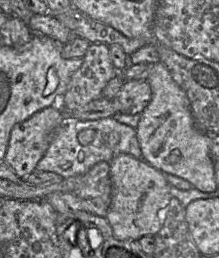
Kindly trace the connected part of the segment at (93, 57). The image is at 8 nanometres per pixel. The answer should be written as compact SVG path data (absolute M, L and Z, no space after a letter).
M91 43L83 60L61 97L61 108L66 114L101 98L104 87L118 74L105 43Z

